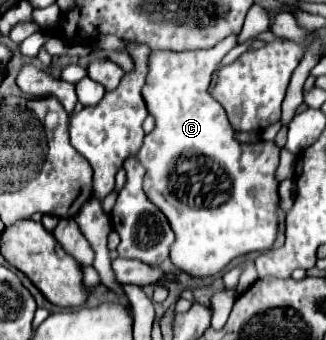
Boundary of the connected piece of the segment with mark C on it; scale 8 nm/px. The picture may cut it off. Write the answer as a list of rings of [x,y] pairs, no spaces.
[[[228,35],[212,49],[182,53],[154,51],[148,61],[148,77],[142,89],[148,113],[156,119],[154,131],[144,137],[144,145],[138,151],[138,159],[146,167],[144,191],[148,199],[168,217],[176,233],[176,241],[170,247],[172,263],[196,277],[220,273],[234,257],[272,249],[278,235],[276,169],[280,163],[280,149],[274,141],[258,141],[252,145],[238,143],[226,111],[208,93],[212,73],[220,65],[222,57],[236,47],[236,41],[238,35]]]

